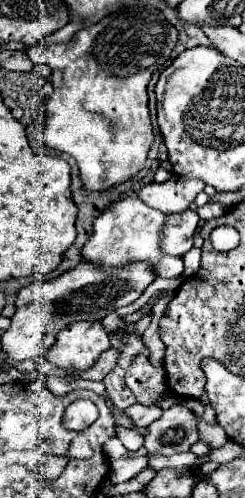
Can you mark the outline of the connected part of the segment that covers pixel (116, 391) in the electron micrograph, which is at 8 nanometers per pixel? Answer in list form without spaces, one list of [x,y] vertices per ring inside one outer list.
[[[114,367],[106,377],[104,377],[104,385],[106,385],[106,393],[110,395],[110,399],[114,401],[116,407],[126,409],[130,405],[136,403],[134,395],[130,393],[130,389],[124,383],[124,375],[122,375],[122,367]]]

